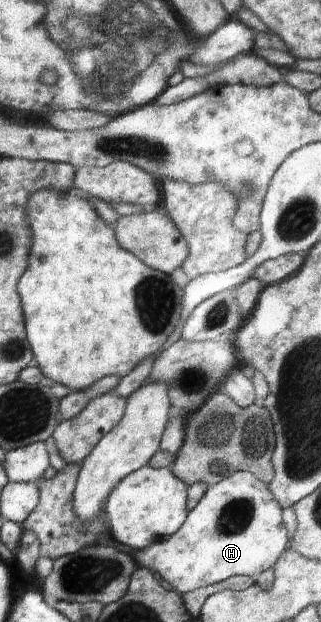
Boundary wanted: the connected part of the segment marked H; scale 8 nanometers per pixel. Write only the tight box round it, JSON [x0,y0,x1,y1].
[128,470,290,595]

